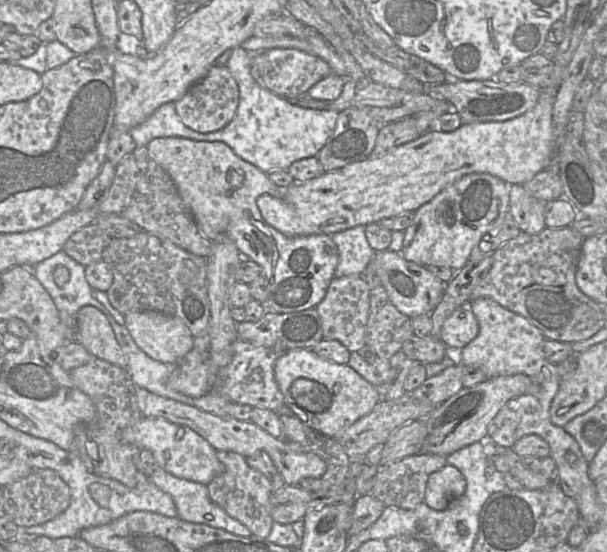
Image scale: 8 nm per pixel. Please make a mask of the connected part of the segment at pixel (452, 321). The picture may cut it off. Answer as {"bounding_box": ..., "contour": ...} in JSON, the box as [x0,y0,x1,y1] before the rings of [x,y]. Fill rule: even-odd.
{"bounding_box":[440,305,479,351],"contour":[[[469,305],[457,308],[443,323],[440,340],[454,351],[460,351],[468,345],[479,332],[478,321]]]}

